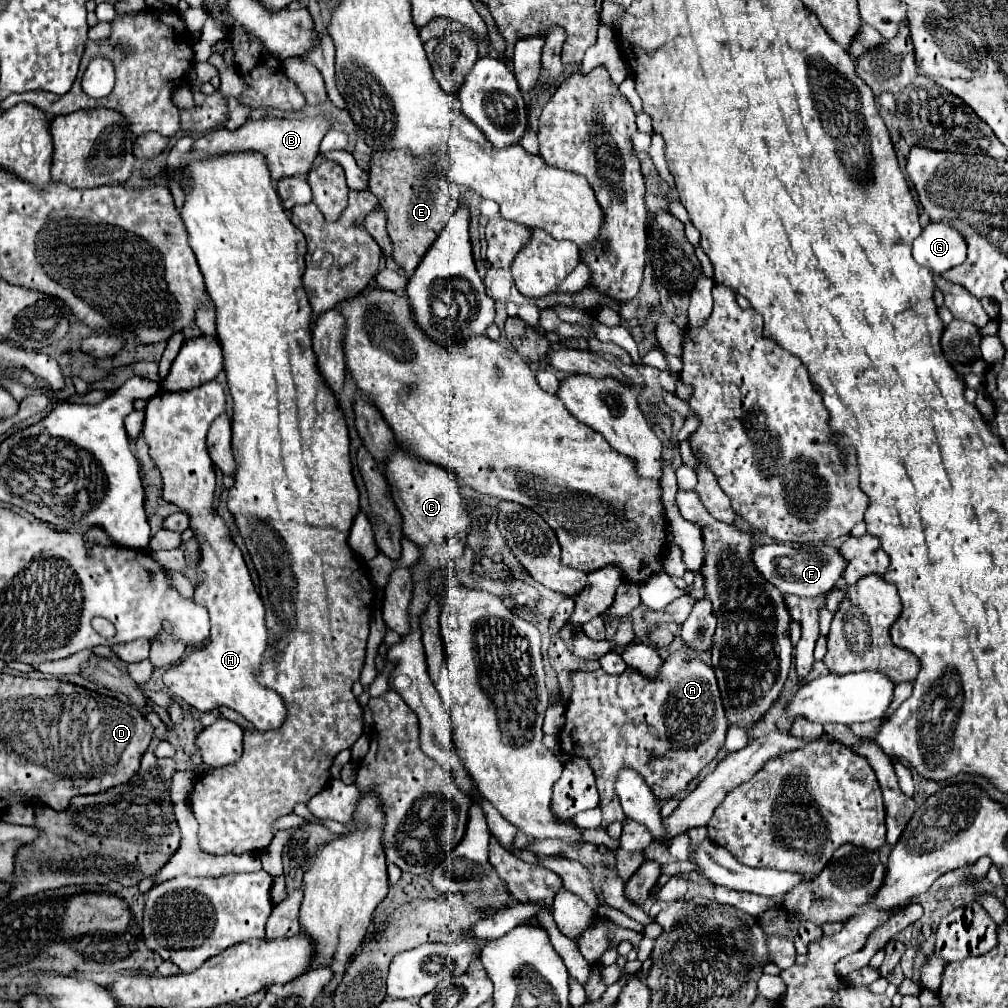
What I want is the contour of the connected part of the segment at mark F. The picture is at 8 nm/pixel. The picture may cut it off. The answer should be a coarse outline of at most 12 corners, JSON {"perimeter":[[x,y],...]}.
{"perimeter":[[758,545],[756,569],[782,593],[828,593],[846,559],[828,545]]}

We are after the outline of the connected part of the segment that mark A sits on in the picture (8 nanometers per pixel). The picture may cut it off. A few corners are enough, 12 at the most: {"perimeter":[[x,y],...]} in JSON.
{"perimeter":[[714,669],[572,675],[560,747],[590,761],[604,829],[636,769],[658,799],[724,745]]}

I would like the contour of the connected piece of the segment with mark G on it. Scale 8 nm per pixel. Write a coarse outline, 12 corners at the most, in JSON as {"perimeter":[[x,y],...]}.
{"perimeter":[[930,221],[912,257],[934,273],[964,263],[966,241],[954,227]]}

